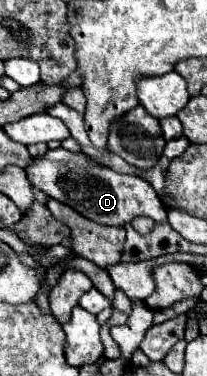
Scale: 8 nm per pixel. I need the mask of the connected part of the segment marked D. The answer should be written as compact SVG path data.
M63 147L55 151L47 151L41 157L33 157L25 167L27 179L33 187L41 189L49 197L73 207L83 217L101 223L101 225L125 225L131 219L143 215L153 219L155 223L167 221L167 209L157 197L155 189L137 175L121 175L115 173L95 161L91 161L83 153L71 153Z

